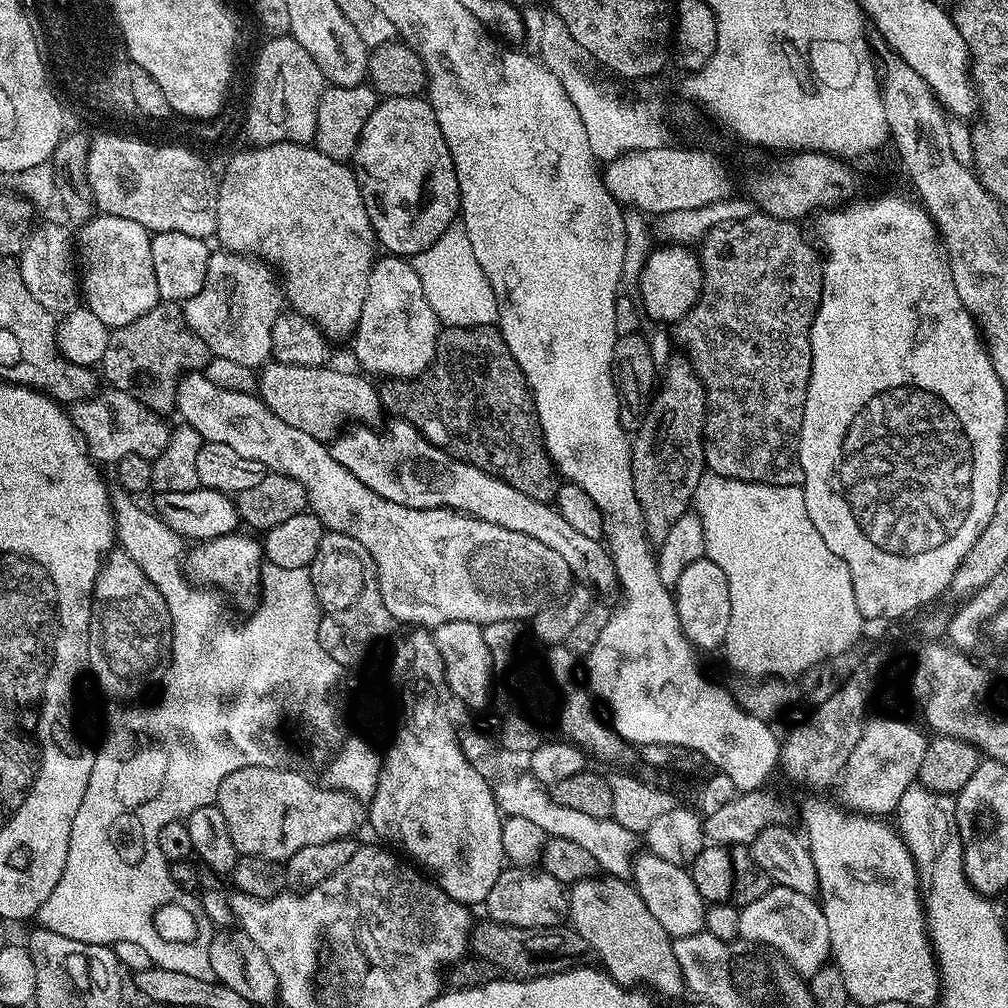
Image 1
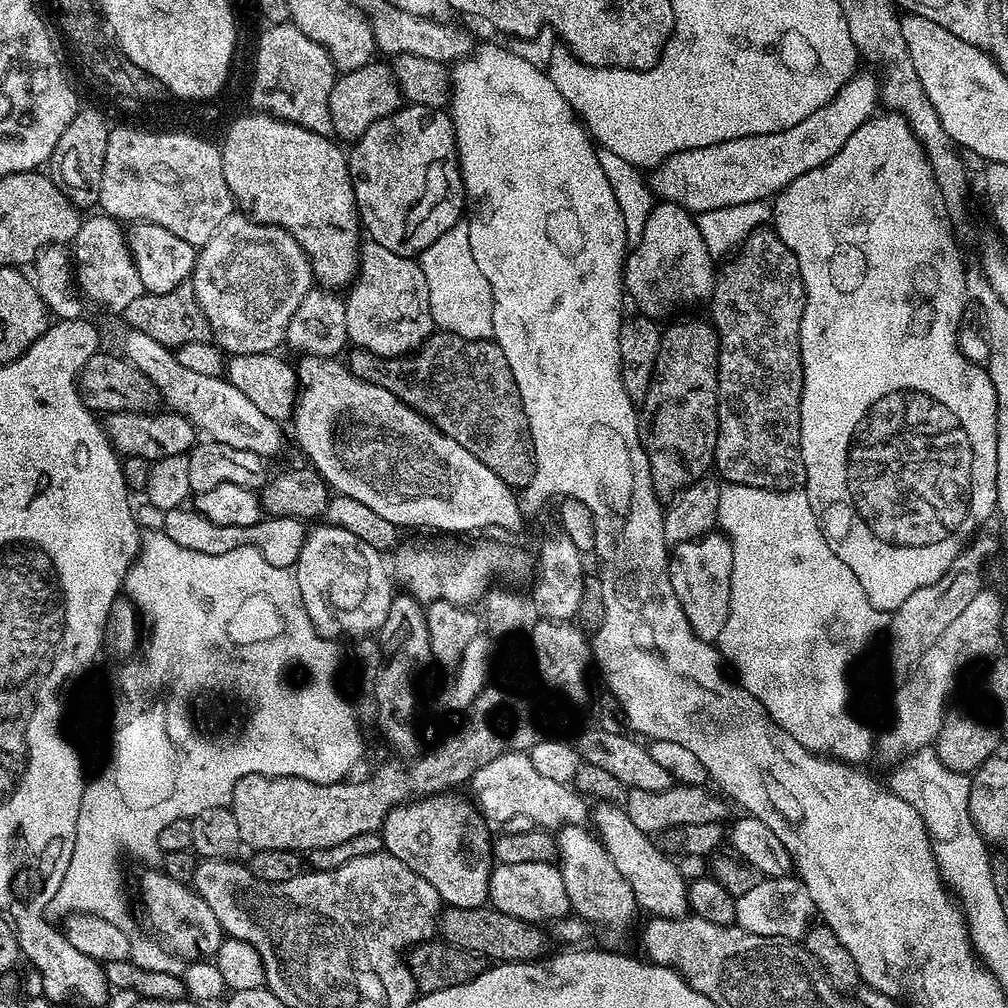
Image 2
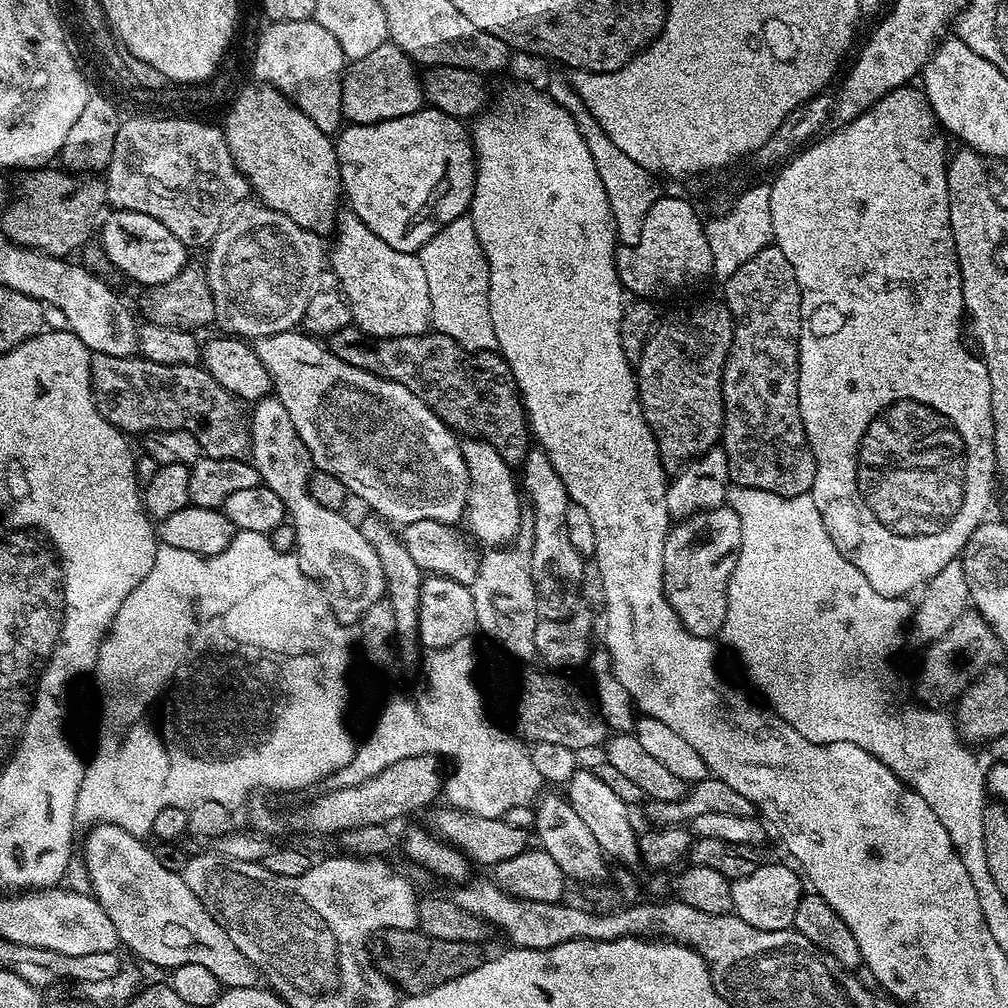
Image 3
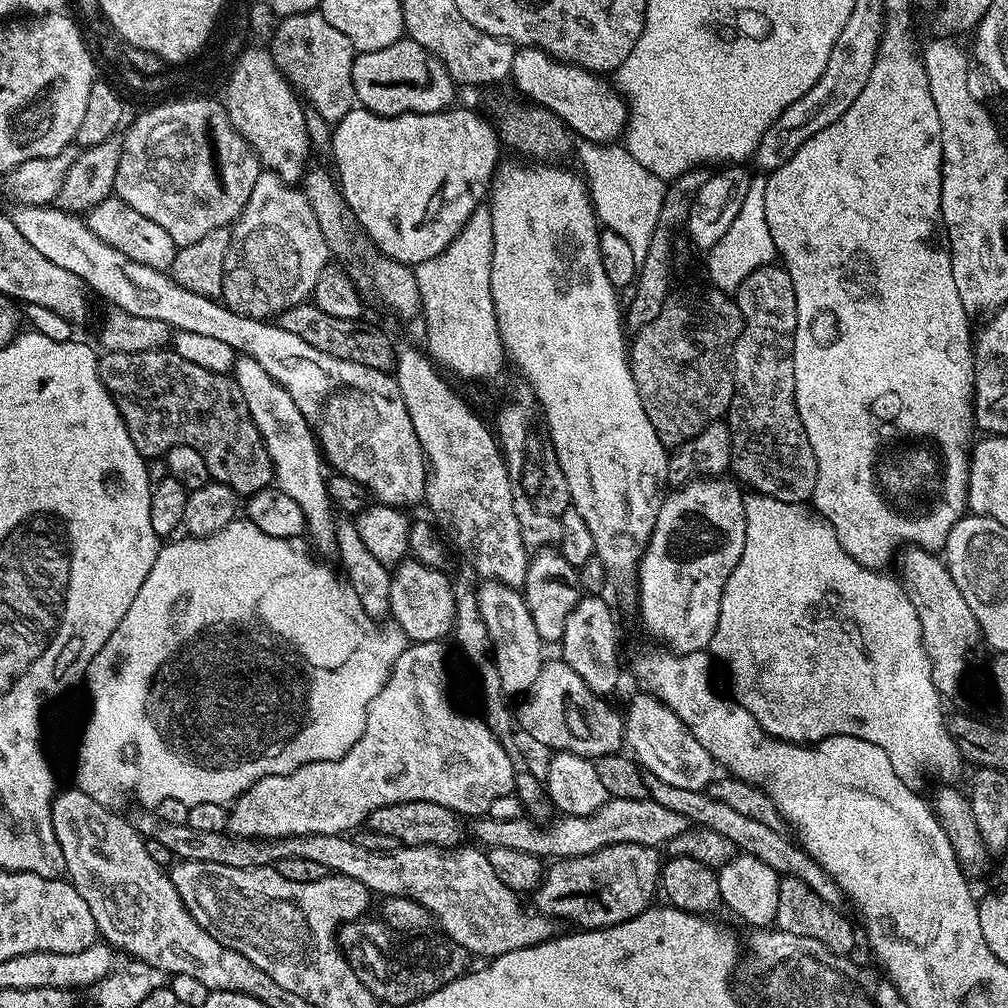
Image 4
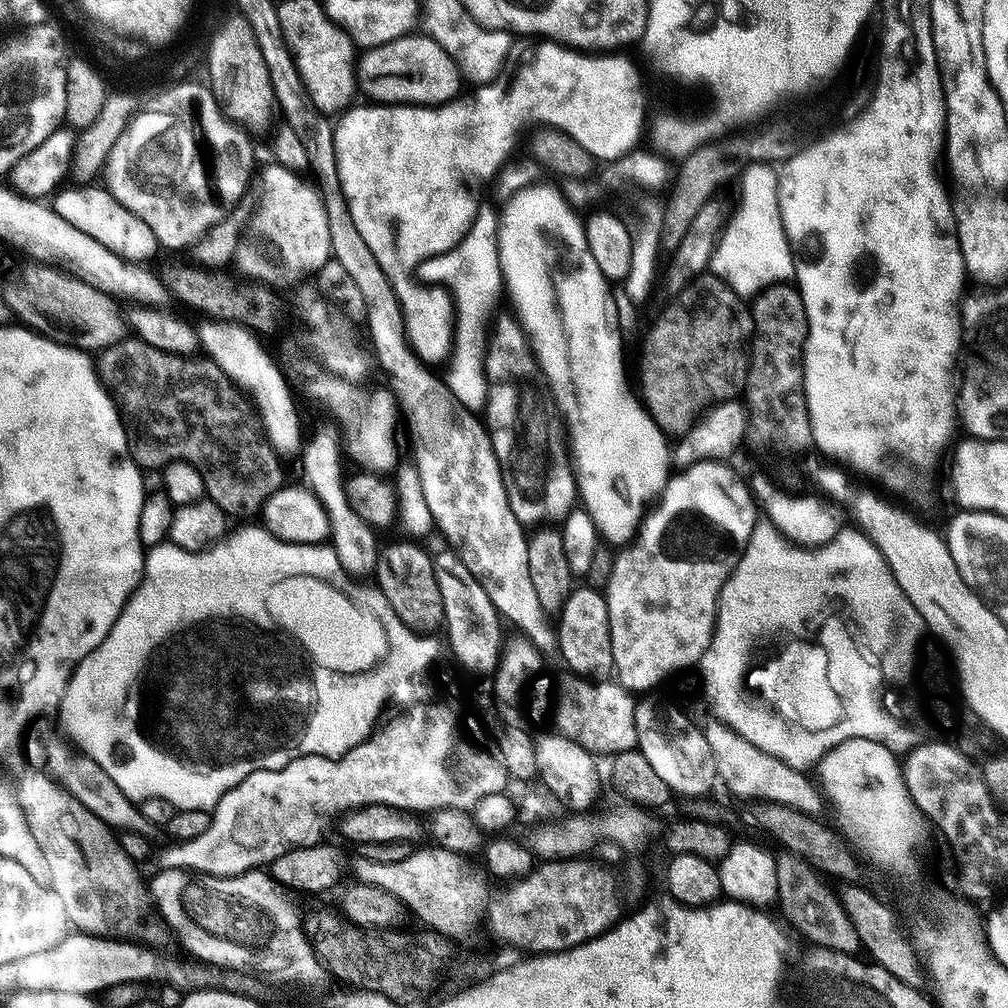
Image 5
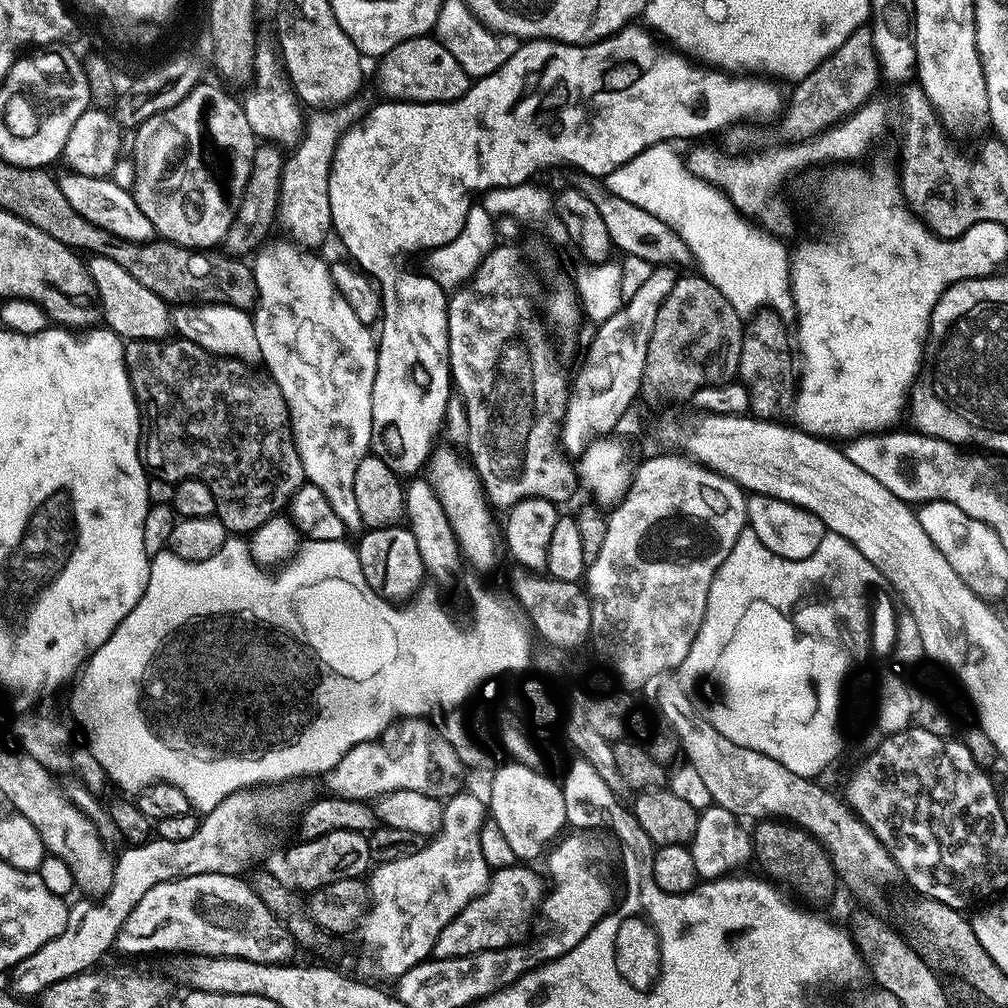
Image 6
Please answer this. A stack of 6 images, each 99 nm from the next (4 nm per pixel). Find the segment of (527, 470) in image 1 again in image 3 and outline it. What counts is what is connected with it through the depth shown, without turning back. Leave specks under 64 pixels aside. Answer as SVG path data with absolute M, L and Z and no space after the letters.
M349 326L327 337L326 347L346 366L358 366L383 380L406 386L453 433L479 437L494 448L502 461L523 465L530 451L530 425L516 379L499 351L470 352L454 338L429 330L420 336L378 338L365 336L361 328Z

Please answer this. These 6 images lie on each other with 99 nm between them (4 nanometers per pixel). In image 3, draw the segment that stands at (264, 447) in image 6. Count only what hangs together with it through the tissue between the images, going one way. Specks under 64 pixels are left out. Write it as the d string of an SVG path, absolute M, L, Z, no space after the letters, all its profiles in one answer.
M140 354L135 356L110 356L107 357L106 364L108 364L108 369L105 372L96 370L92 373L92 394L96 398L96 408L102 414L102 418L106 418L115 428L120 429L121 432L125 434L131 434L131 432L147 434L150 432L165 432L166 430L182 430L185 428L187 432L194 434L194 438L198 438L203 455L212 458L230 458L231 460L242 460L249 455L252 446L252 437L246 431L245 413L244 416L240 413L240 408L242 408L241 401L237 400L231 392L227 392L200 364L159 364L158 362L150 362L144 359Z

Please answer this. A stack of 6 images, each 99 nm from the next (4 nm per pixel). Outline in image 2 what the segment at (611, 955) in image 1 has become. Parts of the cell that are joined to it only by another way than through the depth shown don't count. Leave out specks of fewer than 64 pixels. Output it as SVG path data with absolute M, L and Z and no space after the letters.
M565 824L555 835L560 873L569 895L572 912L600 929L607 947L616 948L638 915L634 892L606 853L598 836L579 824Z

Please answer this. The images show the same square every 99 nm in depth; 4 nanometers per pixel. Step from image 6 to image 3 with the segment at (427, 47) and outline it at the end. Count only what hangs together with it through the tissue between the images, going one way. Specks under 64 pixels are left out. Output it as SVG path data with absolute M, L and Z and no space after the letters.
M391 42L378 46L378 50L366 54L366 58L351 61L344 69L344 86L340 99L345 121L352 124L377 124L419 112L425 107L426 99L421 73L416 73L415 67L417 68L417 65L412 57L406 55L397 44Z

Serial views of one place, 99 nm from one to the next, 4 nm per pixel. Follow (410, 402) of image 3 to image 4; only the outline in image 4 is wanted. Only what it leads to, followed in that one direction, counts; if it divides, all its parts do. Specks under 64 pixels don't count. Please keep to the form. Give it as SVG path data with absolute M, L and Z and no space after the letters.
M26 204L13 209L10 215L14 226L18 226L18 234L22 234L22 238L26 238L26 242L30 242L38 254L50 258L54 266L62 266L62 270L78 274L78 278L82 278L95 295L97 292L105 296L109 305L126 310L128 314L138 314L138 318L158 318L158 322L166 322L176 332L207 334L209 338L219 338L221 342L226 342L226 346L254 358L262 370L266 370L286 390L286 394L294 398L294 406L302 410L302 418L306 418L312 433L316 435L323 459L331 467L333 464L336 467L333 469L339 475L354 478L354 482L363 485L381 505L407 506L421 503L425 499L425 452L415 433L410 414L407 413L395 375L387 371L379 372L370 366L346 362L342 358L330 358L330 354L314 350L309 342L280 328L276 322L239 316L213 297L194 294L178 286L167 271L142 266L142 262L126 258L122 250L114 250L114 246L102 242L102 238L88 229L87 223L79 215L65 212L59 206Z

